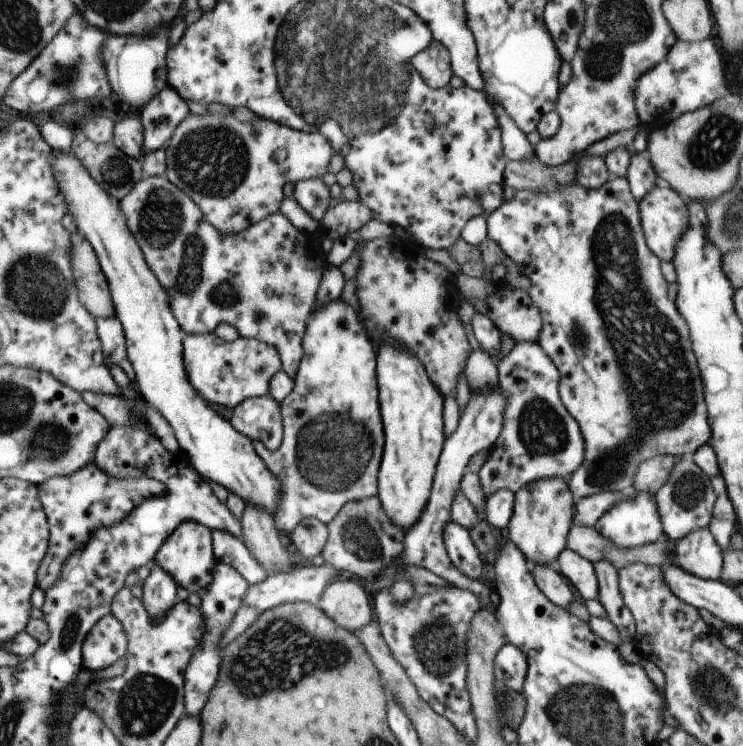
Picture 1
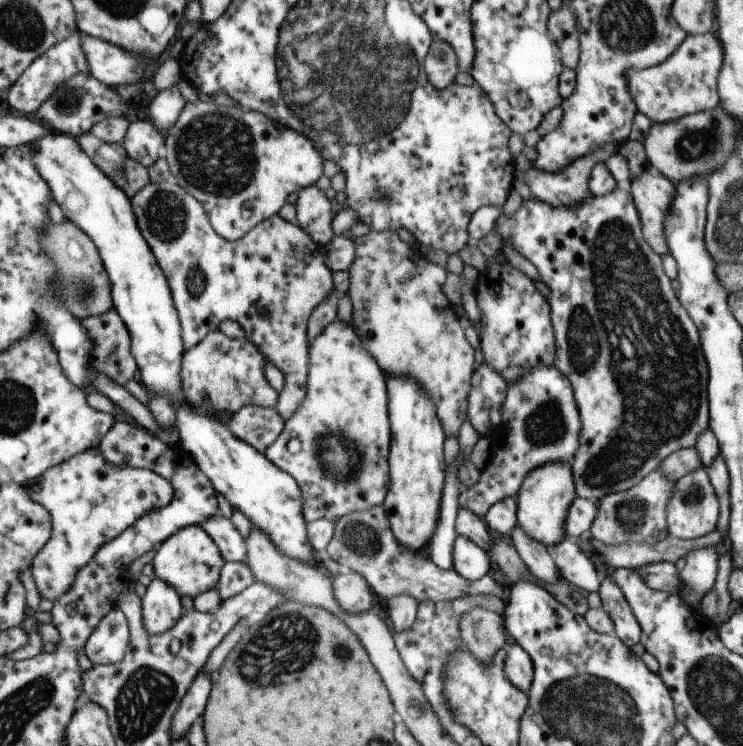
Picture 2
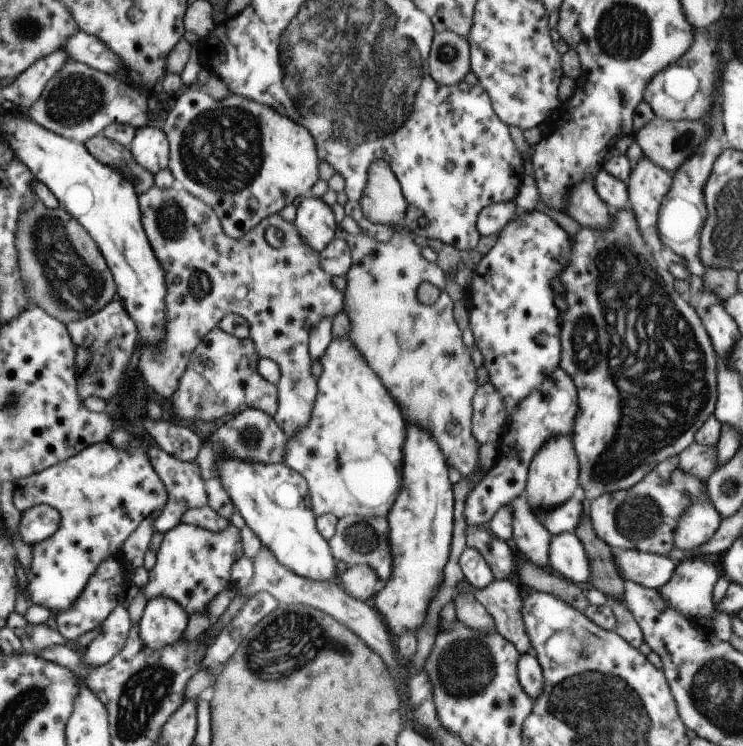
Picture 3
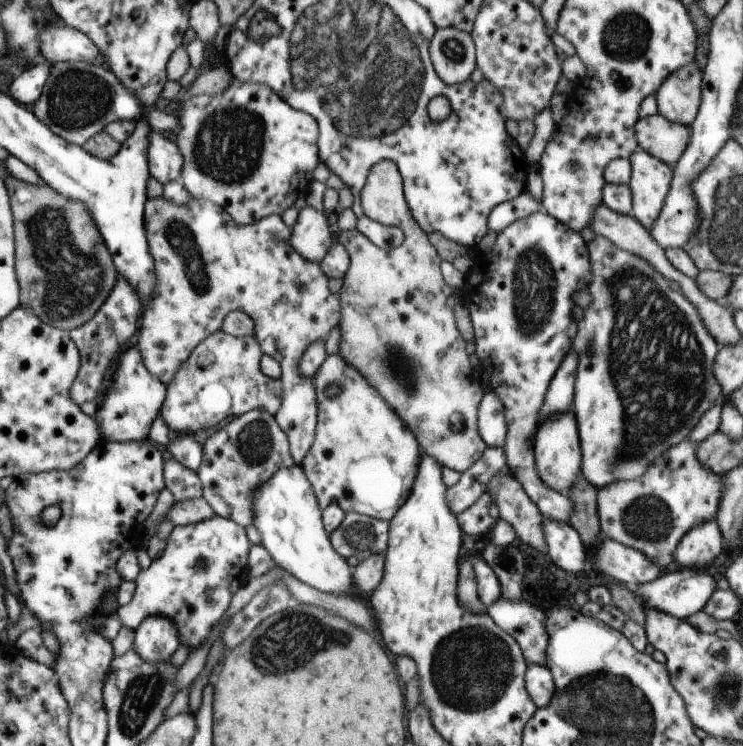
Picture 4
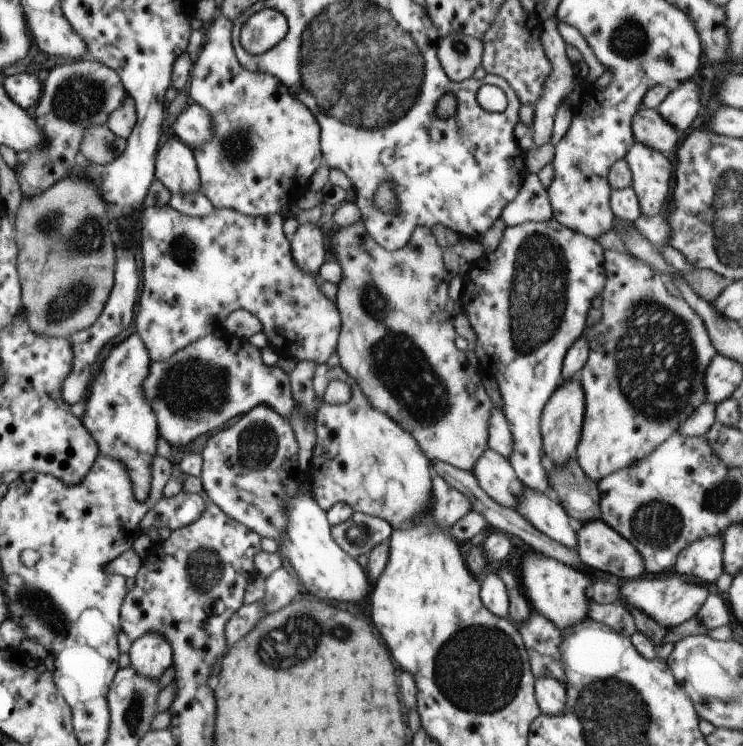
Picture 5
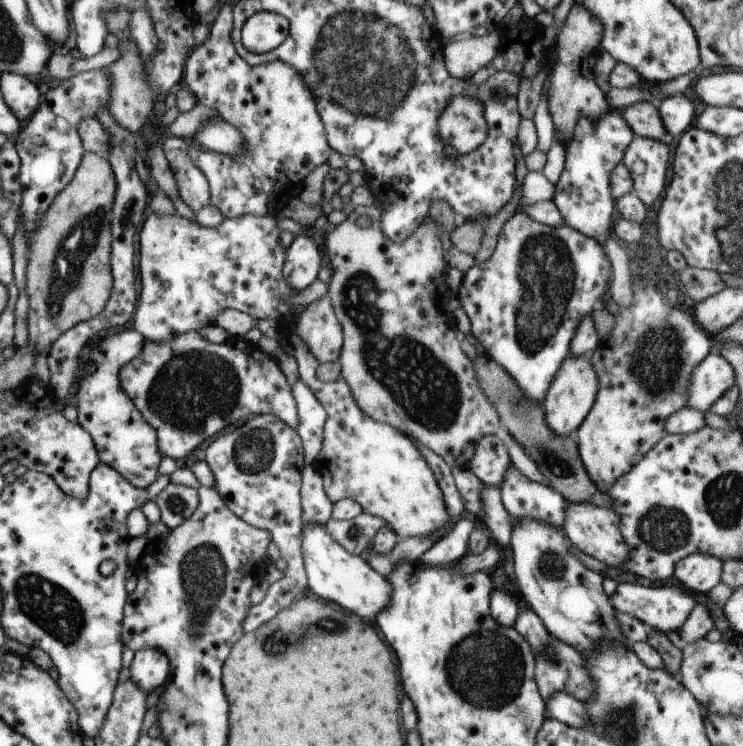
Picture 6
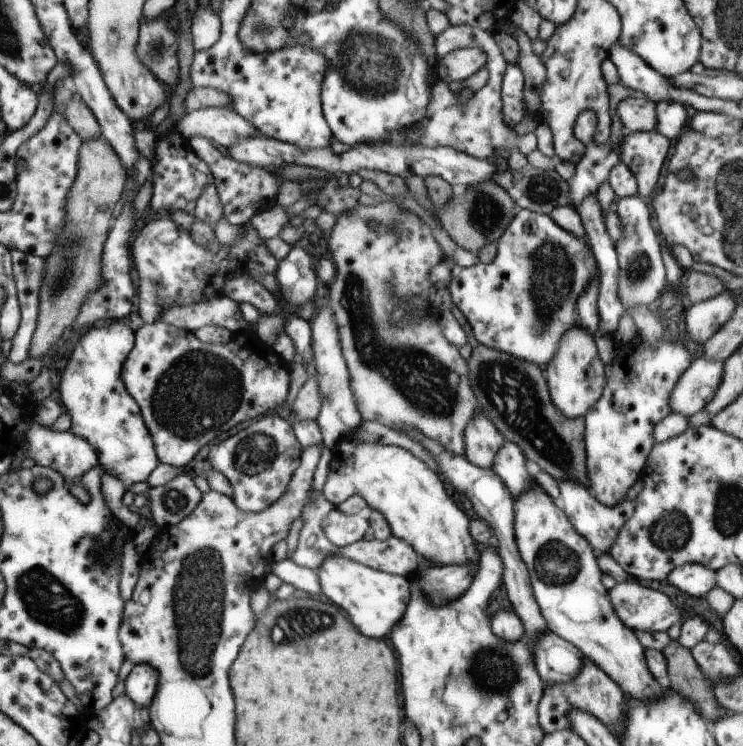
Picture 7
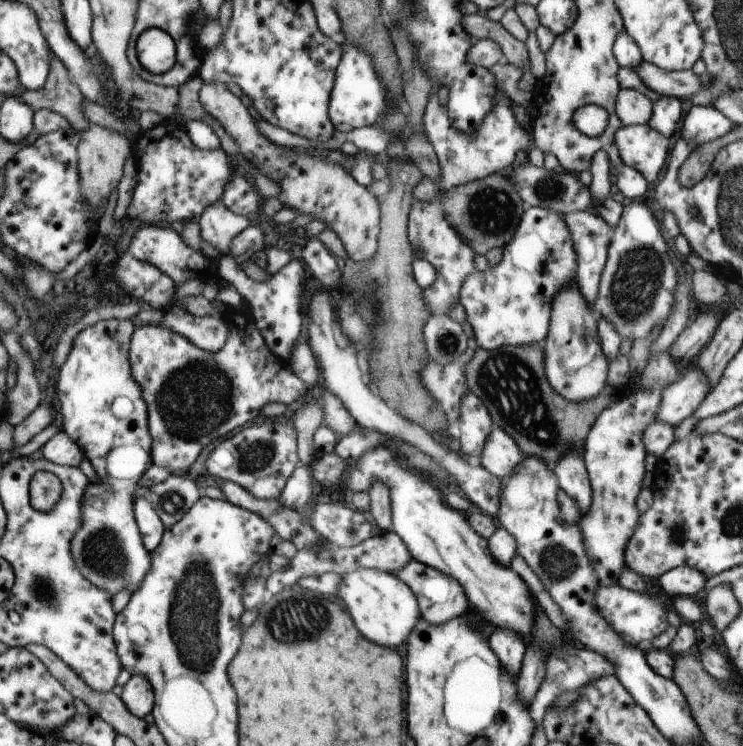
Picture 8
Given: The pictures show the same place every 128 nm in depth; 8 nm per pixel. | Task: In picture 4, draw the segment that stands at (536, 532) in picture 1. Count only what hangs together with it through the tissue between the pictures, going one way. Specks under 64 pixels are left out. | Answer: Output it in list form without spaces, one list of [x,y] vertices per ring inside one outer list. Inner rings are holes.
[[[571,409],[547,415],[536,428],[532,438],[534,463],[540,479],[554,491],[566,494],[580,472],[581,451],[576,420]]]

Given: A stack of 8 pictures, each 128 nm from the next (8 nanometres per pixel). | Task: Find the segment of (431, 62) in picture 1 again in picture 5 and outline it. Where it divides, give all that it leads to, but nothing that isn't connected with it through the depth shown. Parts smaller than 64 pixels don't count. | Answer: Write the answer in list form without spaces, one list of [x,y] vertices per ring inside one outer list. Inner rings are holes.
[[[456,32],[440,37],[436,48],[441,68],[453,82],[471,77],[481,62],[482,52],[481,39]]]

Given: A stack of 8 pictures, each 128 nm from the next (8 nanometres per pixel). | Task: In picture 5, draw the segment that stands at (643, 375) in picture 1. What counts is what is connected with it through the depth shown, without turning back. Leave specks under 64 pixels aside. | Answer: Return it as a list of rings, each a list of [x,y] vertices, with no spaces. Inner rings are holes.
[[[604,250],[603,260],[607,278],[603,294],[601,294],[601,298],[603,298],[603,302],[601,302],[603,318],[591,330],[585,329],[584,334],[588,340],[589,356],[586,363],[577,372],[584,392],[585,406],[584,419],[582,420],[580,435],[574,454],[585,476],[593,482],[597,482],[612,472],[627,468],[630,464],[636,463],[636,460],[647,456],[654,448],[657,448],[658,444],[661,444],[678,430],[678,426],[688,418],[695,408],[704,402],[705,369],[716,353],[713,345],[709,342],[708,334],[702,320],[683,299],[680,297],[675,298],[675,296],[667,293],[667,290],[663,287],[664,278],[662,275],[649,269],[645,263],[637,263],[631,256],[621,254],[617,251]]]

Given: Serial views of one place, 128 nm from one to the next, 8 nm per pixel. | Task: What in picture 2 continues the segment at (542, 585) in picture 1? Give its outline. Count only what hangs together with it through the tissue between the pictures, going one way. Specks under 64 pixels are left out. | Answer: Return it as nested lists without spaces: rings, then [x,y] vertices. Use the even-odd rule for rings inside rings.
[[[517,525],[513,527],[509,538],[519,558],[535,578],[544,583],[554,583],[557,580],[558,574],[549,548],[530,539],[530,536]]]

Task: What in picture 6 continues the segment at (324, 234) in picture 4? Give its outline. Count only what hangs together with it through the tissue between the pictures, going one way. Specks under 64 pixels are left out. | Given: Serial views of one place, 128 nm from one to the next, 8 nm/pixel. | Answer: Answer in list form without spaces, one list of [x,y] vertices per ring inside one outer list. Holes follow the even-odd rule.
[[[307,230],[303,236],[295,237],[286,248],[285,260],[282,264],[282,273],[287,284],[295,292],[302,291],[318,278],[319,262],[321,258],[311,240],[310,231]]]

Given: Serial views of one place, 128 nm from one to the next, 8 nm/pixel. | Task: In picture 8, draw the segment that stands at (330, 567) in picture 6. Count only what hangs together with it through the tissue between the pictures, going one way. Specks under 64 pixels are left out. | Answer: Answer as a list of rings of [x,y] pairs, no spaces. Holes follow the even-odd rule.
[[[356,566],[349,573],[342,574],[337,590],[336,595],[349,610],[355,628],[375,644],[397,648],[405,642],[405,638],[420,619],[416,598],[411,589],[391,573]]]

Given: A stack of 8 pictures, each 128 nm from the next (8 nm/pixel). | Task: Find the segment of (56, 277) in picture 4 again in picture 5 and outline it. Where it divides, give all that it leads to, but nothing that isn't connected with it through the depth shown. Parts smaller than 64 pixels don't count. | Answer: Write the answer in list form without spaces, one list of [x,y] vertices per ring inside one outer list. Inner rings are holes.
[[[67,175],[65,178],[58,180],[51,185],[47,190],[44,190],[40,195],[34,197],[23,197],[21,203],[15,214],[17,227],[17,244],[19,245],[19,258],[17,264],[19,265],[20,283],[21,283],[21,300],[24,309],[24,320],[33,333],[40,337],[57,337],[66,339],[70,334],[83,330],[91,326],[95,319],[103,310],[106,298],[111,292],[114,283],[114,236],[111,236],[109,228],[113,228],[108,212],[106,211],[106,202],[102,199],[95,183],[88,183],[79,175]]]

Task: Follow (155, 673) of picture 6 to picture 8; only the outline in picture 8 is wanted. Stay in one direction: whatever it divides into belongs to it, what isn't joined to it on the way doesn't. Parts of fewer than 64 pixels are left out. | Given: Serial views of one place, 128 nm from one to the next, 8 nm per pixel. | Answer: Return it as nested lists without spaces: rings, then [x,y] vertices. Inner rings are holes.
[[[131,675],[122,686],[121,702],[125,708],[137,718],[142,719],[152,711],[154,694],[150,682],[141,675]]]

